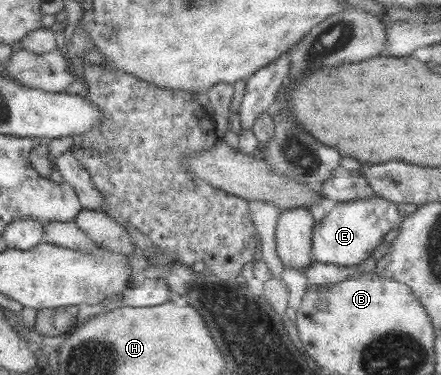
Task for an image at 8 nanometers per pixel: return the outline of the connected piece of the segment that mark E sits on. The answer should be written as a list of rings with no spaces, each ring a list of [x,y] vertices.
[[[380,195],[341,202],[317,223],[313,246],[315,260],[347,267],[364,264],[383,244],[387,232],[401,228],[405,218],[397,209],[396,202]]]

